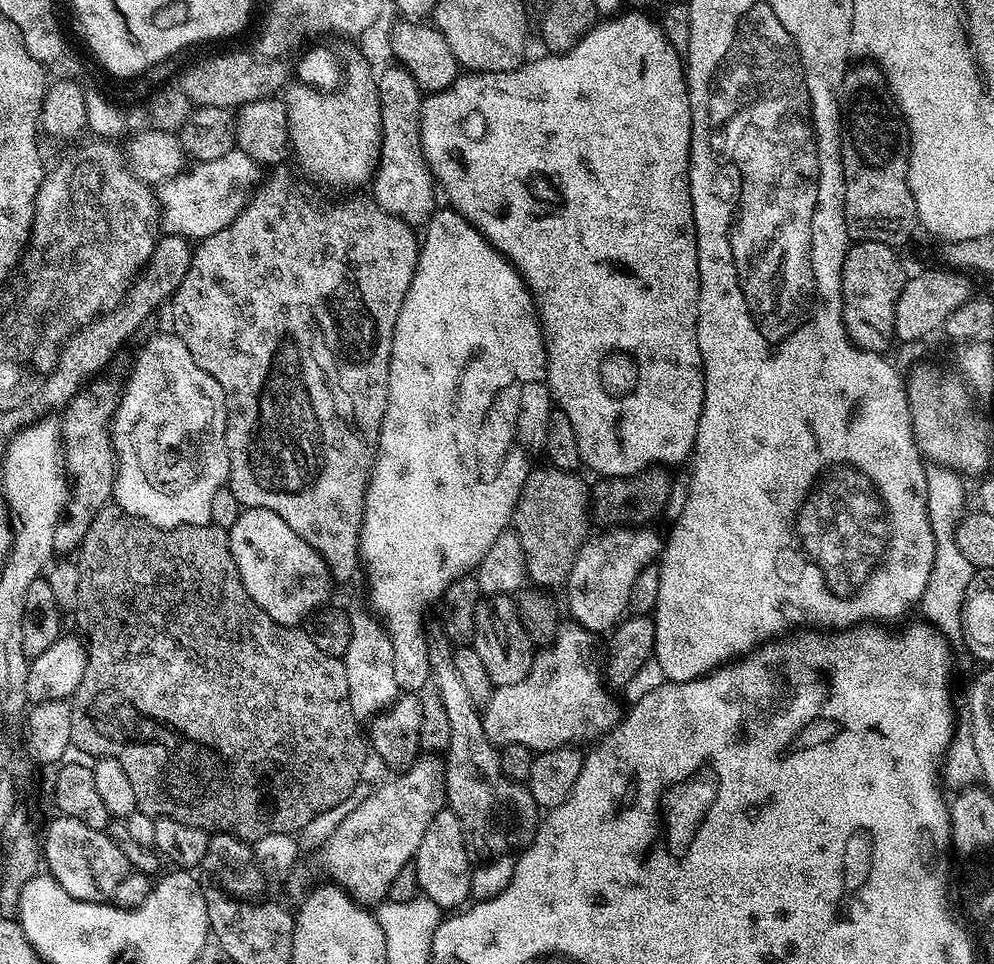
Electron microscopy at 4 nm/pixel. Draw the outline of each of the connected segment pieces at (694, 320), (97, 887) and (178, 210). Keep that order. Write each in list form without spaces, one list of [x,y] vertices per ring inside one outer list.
[[[628,10],[628,11],[625,11],[625,12],[624,12],[624,13],[623,13],[623,14],[620,14],[620,15],[617,15],[617,16],[616,16],[616,17],[615,17],[615,18],[612,18],[612,19],[609,19],[609,20],[612,20],[612,21],[610,21],[610,22],[609,22],[609,24],[603,24],[603,22],[600,22],[600,23],[597,23],[597,24],[596,24],[596,26],[595,26],[595,27],[592,27],[592,28],[591,28],[591,29],[589,29],[589,31],[588,31],[588,32],[587,32],[587,33],[585,33],[585,35],[584,35],[584,36],[583,36],[583,37],[581,37],[581,39],[580,39],[580,40],[579,40],[579,41],[578,41],[578,43],[577,43],[577,44],[576,44],[576,45],[574,45],[574,46],[573,46],[573,48],[571,48],[571,50],[570,50],[570,51],[569,51],[569,52],[562,52],[562,53],[559,53],[559,54],[544,54],[544,57],[542,57],[542,58],[541,58],[541,60],[532,60],[532,59],[529,59],[529,60],[528,60],[528,61],[527,61],[527,62],[525,62],[525,63],[523,63],[523,64],[521,64],[521,65],[520,65],[520,67],[518,67],[518,68],[515,68],[515,69],[514,69],[514,70],[510,70],[510,71],[509,71],[509,72],[473,72],[473,71],[471,71],[471,70],[468,70],[468,71],[465,71],[465,72],[464,72],[464,73],[463,73],[463,74],[460,74],[460,75],[457,75],[457,78],[456,78],[456,80],[455,80],[455,81],[453,81],[453,83],[452,83],[452,84],[451,84],[451,85],[449,85],[449,87],[448,87],[448,88],[443,88],[443,89],[441,89],[441,91],[440,91],[440,92],[433,92],[433,93],[431,93],[431,94],[428,94],[428,95],[425,95],[425,96],[424,96],[424,97],[423,97],[423,100],[422,100],[422,103],[421,103],[421,105],[420,105],[420,141],[421,141],[421,142],[422,142],[422,150],[423,150],[423,151],[424,151],[424,160],[425,160],[425,162],[427,162],[427,164],[428,164],[428,171],[429,171],[429,172],[431,172],[431,173],[432,173],[432,175],[433,175],[433,177],[434,177],[434,180],[435,180],[435,183],[436,183],[436,184],[437,184],[437,185],[438,185],[438,188],[439,188],[439,191],[440,191],[440,192],[441,192],[441,193],[443,193],[443,195],[444,195],[444,192],[445,192],[445,194],[446,194],[446,195],[448,195],[448,200],[447,200],[447,203],[448,203],[448,204],[449,204],[449,205],[451,205],[451,207],[453,207],[453,208],[455,208],[455,209],[456,209],[456,212],[457,212],[457,213],[458,213],[458,214],[460,214],[460,215],[461,215],[461,216],[462,216],[462,218],[464,218],[464,219],[466,219],[466,220],[469,220],[469,222],[470,222],[470,223],[472,223],[472,224],[473,224],[473,225],[474,225],[474,226],[475,226],[475,227],[476,227],[476,229],[478,229],[478,230],[479,230],[479,231],[480,231],[480,232],[481,232],[481,233],[482,233],[482,235],[483,235],[483,236],[485,236],[485,238],[486,238],[486,239],[488,239],[488,243],[489,243],[489,244],[491,244],[491,245],[492,245],[492,247],[494,247],[494,248],[496,248],[496,249],[498,249],[498,251],[500,251],[500,255],[501,255],[501,256],[504,256],[504,257],[505,257],[505,258],[506,258],[506,259],[507,259],[507,260],[508,260],[508,263],[509,263],[509,264],[511,264],[511,265],[512,265],[512,267],[513,267],[513,268],[515,268],[515,269],[516,269],[516,271],[517,271],[517,272],[519,272],[519,273],[520,273],[520,276],[521,276],[521,277],[522,277],[522,278],[523,278],[523,279],[524,279],[524,283],[525,283],[525,284],[527,284],[527,285],[528,285],[528,287],[529,287],[529,289],[530,289],[530,291],[531,291],[531,294],[532,294],[532,299],[533,299],[533,301],[534,301],[534,303],[535,303],[535,306],[536,306],[536,314],[537,314],[537,316],[539,316],[539,317],[540,317],[540,326],[541,326],[541,328],[543,328],[543,330],[544,330],[544,349],[545,349],[545,350],[546,350],[546,351],[547,351],[547,352],[548,352],[548,375],[547,375],[547,377],[546,377],[546,379],[547,379],[547,381],[548,381],[548,391],[549,391],[549,393],[550,393],[550,396],[551,396],[551,399],[552,399],[552,400],[553,400],[553,401],[554,401],[554,404],[555,404],[555,407],[556,407],[556,408],[557,408],[557,409],[559,409],[559,411],[562,411],[562,412],[564,412],[564,413],[565,413],[565,414],[566,414],[566,418],[570,418],[570,422],[571,422],[571,423],[572,423],[572,424],[573,424],[573,426],[574,426],[574,434],[575,434],[575,436],[576,436],[576,437],[577,437],[577,438],[578,438],[578,454],[579,454],[579,455],[580,455],[580,463],[581,463],[581,465],[583,465],[583,467],[584,467],[584,468],[585,468],[585,469],[586,469],[586,468],[587,468],[587,467],[588,467],[588,468],[589,468],[589,470],[590,470],[590,471],[592,471],[592,472],[597,472],[597,474],[598,474],[598,475],[600,475],[600,478],[623,478],[623,477],[626,477],[626,476],[633,476],[633,474],[634,474],[634,473],[636,473],[636,472],[640,472],[640,471],[642,471],[642,470],[643,470],[643,469],[644,469],[644,468],[650,468],[650,467],[653,467],[653,466],[673,466],[673,465],[672,465],[672,464],[680,464],[680,463],[682,463],[682,462],[683,462],[683,460],[684,460],[684,463],[685,463],[685,461],[687,461],[687,460],[688,460],[688,459],[689,459],[689,457],[691,457],[691,454],[692,454],[692,448],[693,448],[693,446],[695,446],[695,444],[696,444],[696,435],[697,435],[697,434],[698,434],[698,422],[699,422],[699,421],[700,421],[700,415],[701,415],[701,414],[702,414],[702,406],[703,406],[703,405],[704,405],[704,363],[703,363],[703,362],[702,362],[702,354],[701,354],[701,353],[700,353],[700,351],[699,351],[699,350],[698,350],[698,338],[697,338],[697,337],[696,337],[696,327],[697,327],[697,326],[698,326],[698,302],[699,302],[699,301],[700,301],[700,267],[699,267],[699,266],[698,266],[698,246],[697,246],[697,245],[696,245],[696,227],[695,227],[695,226],[694,226],[694,214],[693,214],[693,213],[692,213],[692,199],[691,199],[691,198],[690,198],[690,182],[689,182],[689,181],[688,181],[688,163],[689,163],[689,162],[690,162],[690,142],[691,142],[691,141],[692,141],[692,111],[691,111],[691,110],[690,110],[690,98],[689,98],[689,97],[688,97],[688,77],[687,77],[687,75],[686,75],[686,64],[685,64],[685,61],[684,61],[684,60],[683,60],[683,59],[682,59],[682,56],[681,56],[681,53],[680,53],[680,52],[679,52],[679,51],[678,51],[678,49],[676,49],[676,48],[675,48],[675,47],[674,47],[674,46],[672,46],[672,45],[671,45],[671,44],[670,44],[670,42],[669,42],[669,41],[668,41],[668,40],[667,40],[667,36],[666,36],[666,34],[665,34],[665,33],[664,33],[664,32],[663,32],[663,30],[662,30],[662,28],[661,28],[661,25],[660,25],[660,24],[659,24],[659,23],[657,23],[657,21],[656,21],[656,20],[654,20],[654,21],[652,21],[652,20],[651,20],[651,18],[650,18],[650,17],[648,17],[648,16],[644,16],[644,15],[648,15],[648,14],[641,14],[641,13],[640,13],[640,12],[639,12],[639,11],[636,11],[636,10]]]
[[[57,815],[55,819],[49,822],[44,836],[42,832],[42,860],[48,863],[47,871],[52,879],[75,900],[91,904],[111,901],[114,890],[118,890],[130,871],[126,854],[110,842],[107,831],[90,830],[78,818]]]
[[[235,146],[222,154],[222,158],[206,160],[195,167],[192,173],[185,170],[164,180],[154,192],[158,201],[159,227],[161,224],[167,235],[182,236],[189,242],[199,242],[210,234],[218,234],[218,230],[234,222],[234,218],[248,203],[248,197],[257,183],[258,171],[256,161]]]

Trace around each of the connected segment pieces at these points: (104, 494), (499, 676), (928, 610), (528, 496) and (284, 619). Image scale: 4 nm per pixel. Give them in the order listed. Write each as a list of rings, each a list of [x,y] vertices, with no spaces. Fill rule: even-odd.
[[[81,390],[71,402],[64,405],[58,416],[58,431],[62,449],[62,468],[67,479],[71,481],[66,511],[54,526],[53,553],[75,553],[79,549],[82,538],[86,538],[86,530],[90,530],[90,522],[109,503],[116,482],[116,453],[112,450],[112,430],[110,421],[114,415],[114,400],[103,396],[100,392]]]
[[[511,595],[484,596],[476,603],[471,647],[482,658],[490,682],[495,687],[514,686],[514,682],[522,682],[522,678],[526,678],[532,665],[534,645],[522,626],[522,618],[518,618],[516,601]]]
[[[930,464],[926,466],[926,490],[928,521],[934,531],[934,563],[931,566],[930,579],[920,603],[923,616],[941,635],[947,639],[959,639],[963,633],[960,611],[964,607],[966,590],[975,568],[967,561],[958,548],[956,526],[963,519],[966,506],[966,490],[963,477],[955,470],[944,466]]]
[[[551,466],[533,467],[520,491],[516,510],[512,513],[511,527],[516,537],[522,542],[522,550],[528,563],[528,580],[533,585],[545,590],[556,590],[556,587],[567,585],[568,575],[578,558],[580,548],[590,535],[588,516],[590,520],[590,488],[579,480],[576,472],[558,470]]]
[[[244,508],[238,522],[228,529],[228,549],[250,598],[254,598],[254,602],[258,602],[258,606],[262,606],[262,610],[279,624],[299,625],[309,613],[327,601],[324,599],[334,589],[326,562],[322,562],[319,554],[302,542],[302,538],[298,538],[298,534],[274,514],[274,510]]]

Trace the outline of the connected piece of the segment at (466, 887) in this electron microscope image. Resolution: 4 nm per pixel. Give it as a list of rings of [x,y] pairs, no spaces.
[[[451,810],[434,814],[434,822],[430,822],[426,834],[422,834],[422,842],[416,851],[414,863],[421,893],[435,902],[440,909],[459,909],[459,904],[471,897],[474,864],[470,859],[468,846],[464,843],[460,819]]]

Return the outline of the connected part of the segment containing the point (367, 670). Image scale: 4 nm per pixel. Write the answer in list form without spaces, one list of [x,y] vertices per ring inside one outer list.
[[[365,612],[351,613],[350,646],[342,658],[346,666],[346,682],[352,713],[361,722],[367,721],[367,716],[369,718],[379,716],[402,692],[394,678],[394,650],[388,634],[381,623],[372,624],[373,617]]]

